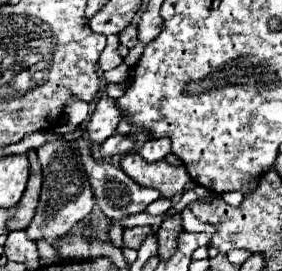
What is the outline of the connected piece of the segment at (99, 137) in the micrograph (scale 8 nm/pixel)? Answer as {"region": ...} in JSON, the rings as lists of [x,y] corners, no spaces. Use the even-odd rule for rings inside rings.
{"region":[[[101,96],[85,132],[93,142],[105,142],[117,130],[121,118],[123,114],[119,114],[119,106],[115,106],[115,100]]]}

